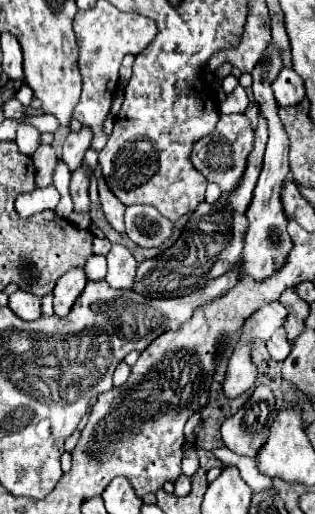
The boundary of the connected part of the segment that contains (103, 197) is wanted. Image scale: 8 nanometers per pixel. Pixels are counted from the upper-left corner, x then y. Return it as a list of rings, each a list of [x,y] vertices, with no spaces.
[[[102,176],[98,178],[98,194],[100,194],[100,206],[104,210],[106,220],[110,222],[110,226],[116,232],[124,234],[124,208],[126,206],[108,190],[108,186],[106,186],[106,182],[104,182]]]

